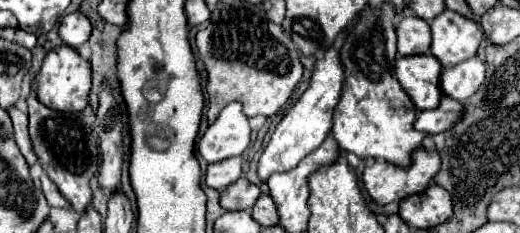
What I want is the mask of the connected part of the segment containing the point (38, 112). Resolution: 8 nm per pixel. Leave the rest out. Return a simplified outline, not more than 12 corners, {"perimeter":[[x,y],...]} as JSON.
{"perimeter":[[29,96],[29,136],[73,206],[91,202],[97,142],[81,114]]}

